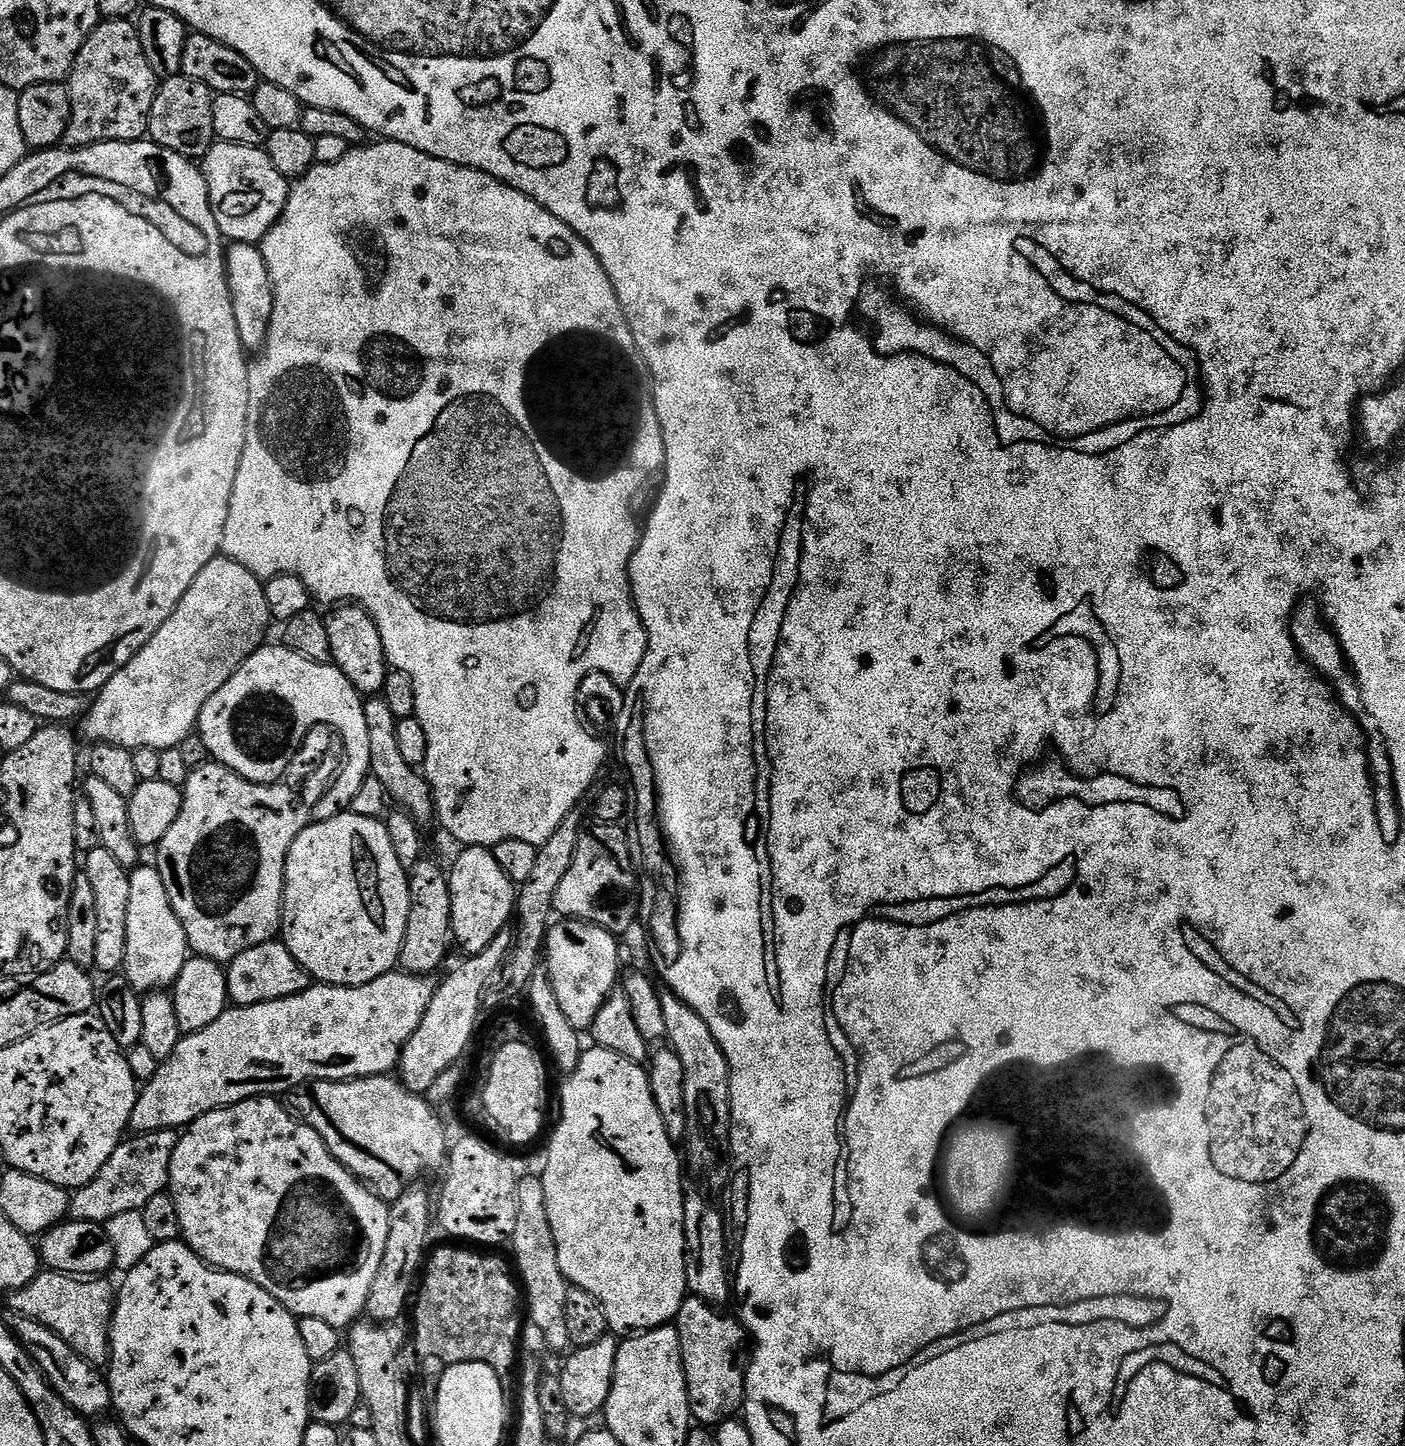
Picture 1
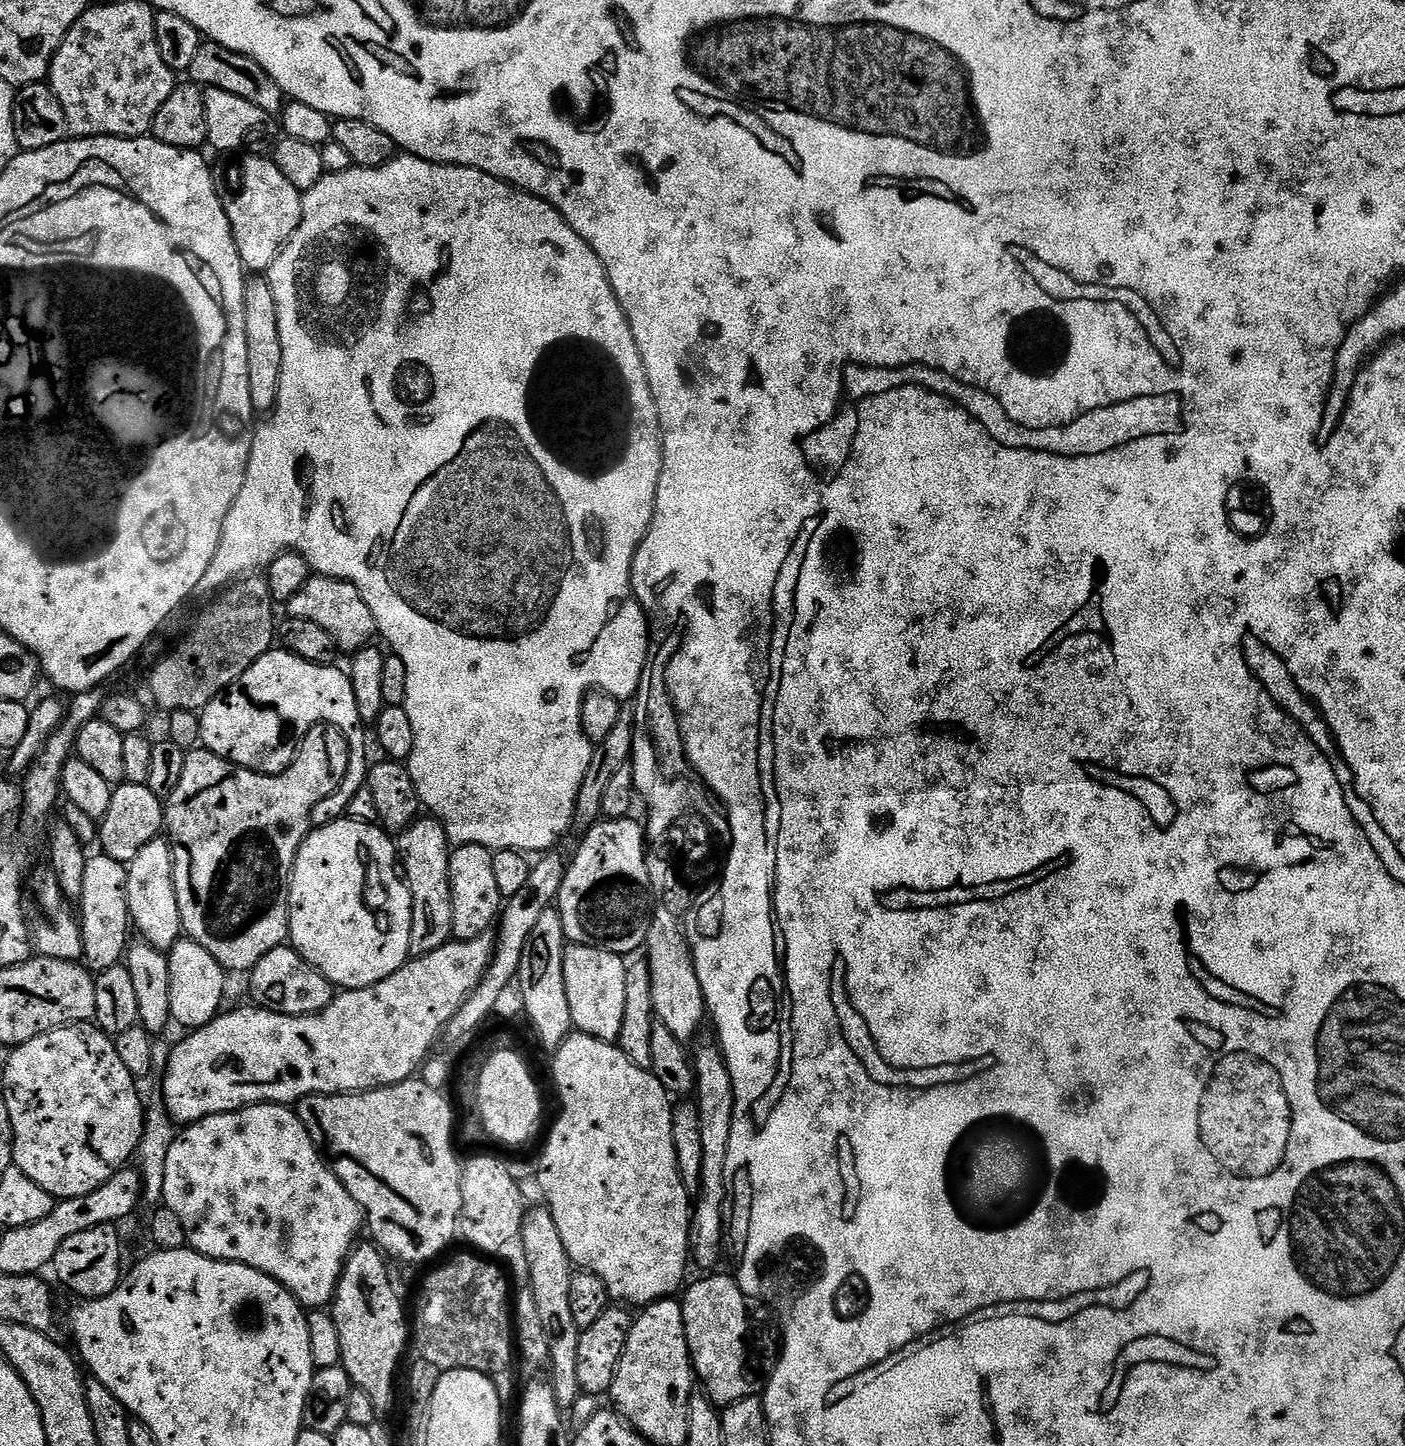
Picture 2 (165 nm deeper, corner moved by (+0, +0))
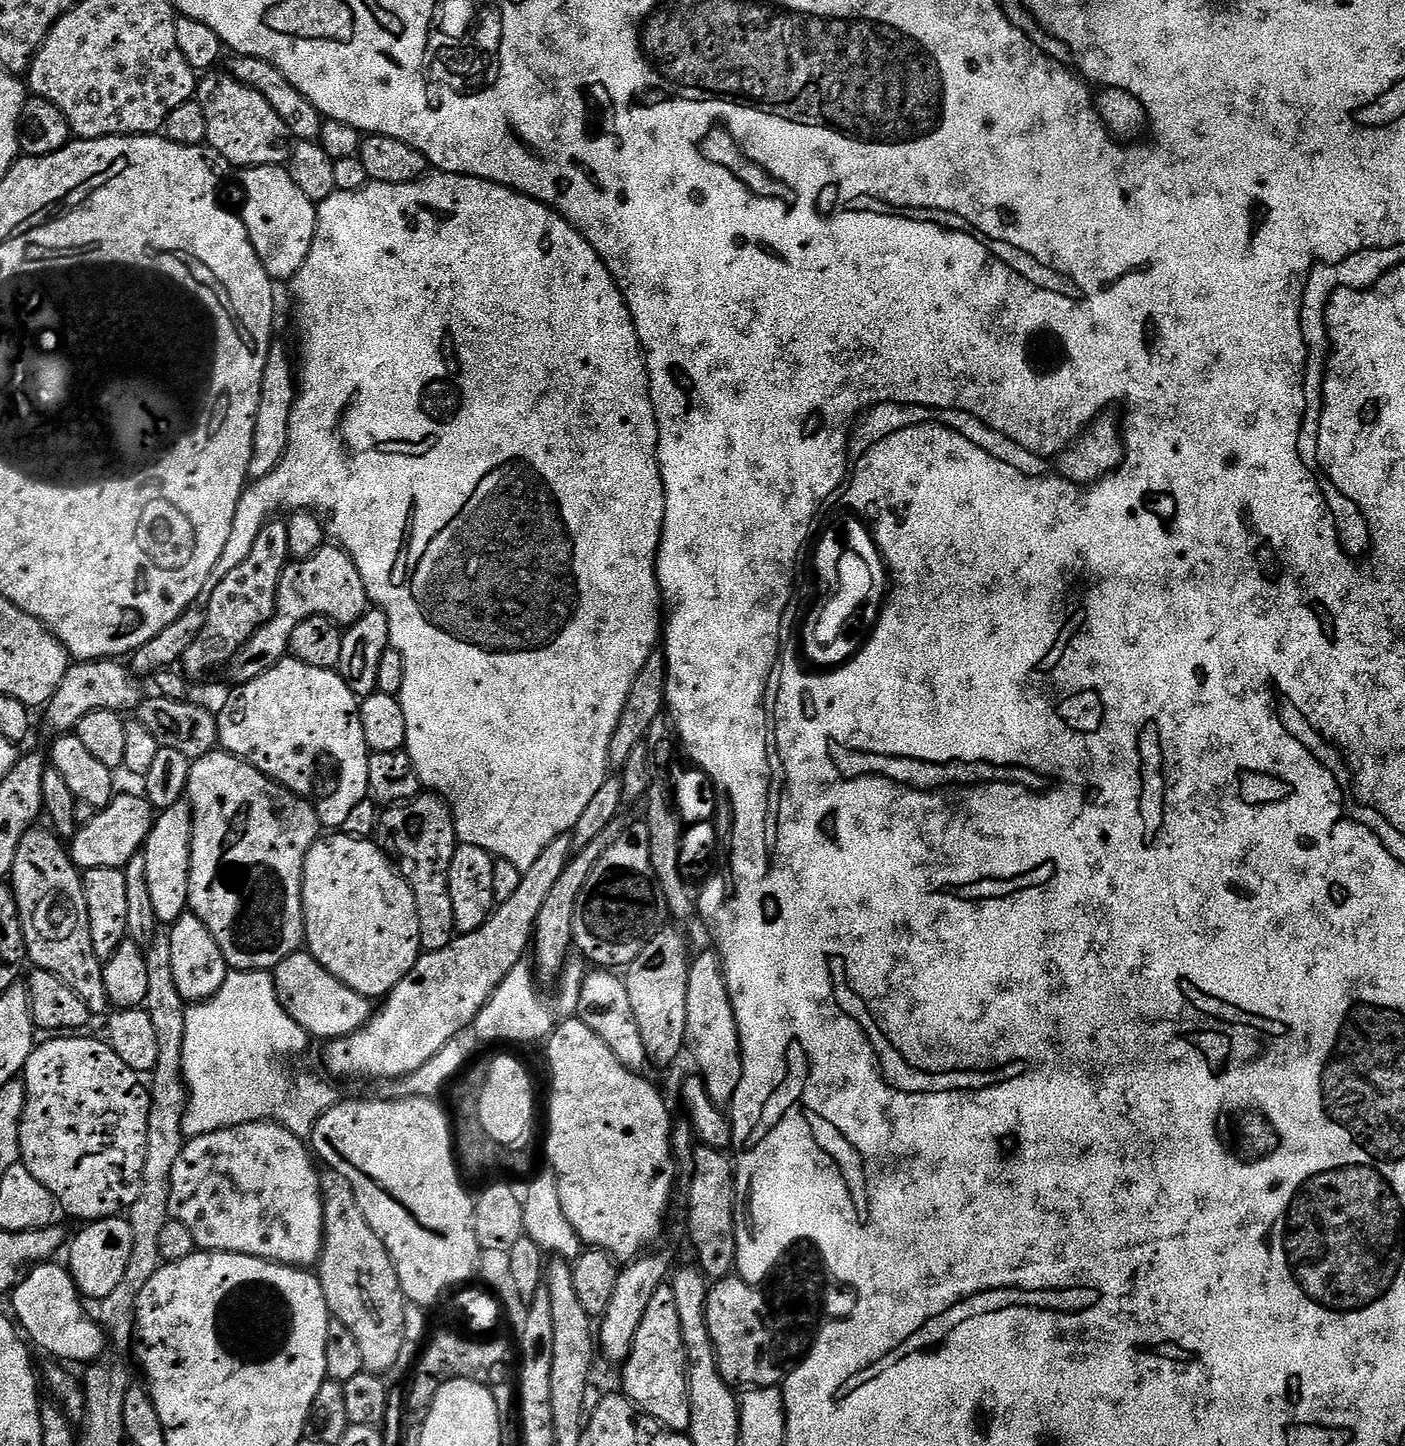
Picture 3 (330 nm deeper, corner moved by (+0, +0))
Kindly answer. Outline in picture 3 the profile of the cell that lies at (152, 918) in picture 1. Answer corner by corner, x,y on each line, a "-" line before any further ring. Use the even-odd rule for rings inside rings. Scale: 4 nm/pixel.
184,802
163,809
153,819
148,841
142,849
146,858
146,886
150,886
150,903
161,925
171,926
188,908
191,849
192,809

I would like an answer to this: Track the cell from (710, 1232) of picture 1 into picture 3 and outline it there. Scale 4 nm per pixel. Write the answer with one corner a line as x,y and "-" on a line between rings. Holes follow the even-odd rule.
700,952
691,957
688,965
688,981
686,982
686,1045
687,1055
692,1055
696,1063
695,1071
704,1079
706,1094
710,1094
712,1103
724,1110
729,1107
738,1090
738,1082
742,1082
742,1054
740,1053
740,1035
738,1022
734,1018
734,1010
730,1002
730,994
724,978
724,968
720,965
720,953

